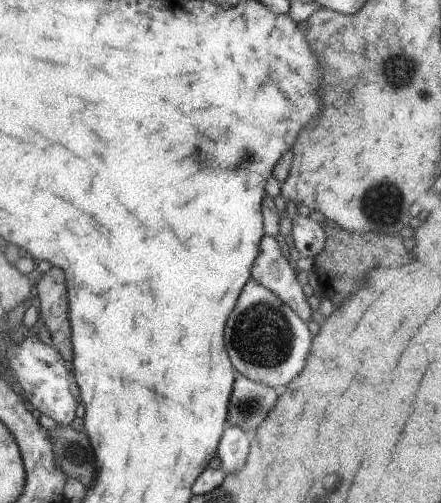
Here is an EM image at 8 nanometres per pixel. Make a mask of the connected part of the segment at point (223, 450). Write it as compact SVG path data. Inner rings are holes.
M227 426L218 444L218 458L222 463L220 469L227 475L228 472L240 470L246 462L248 450L250 450L250 436L242 428Z

